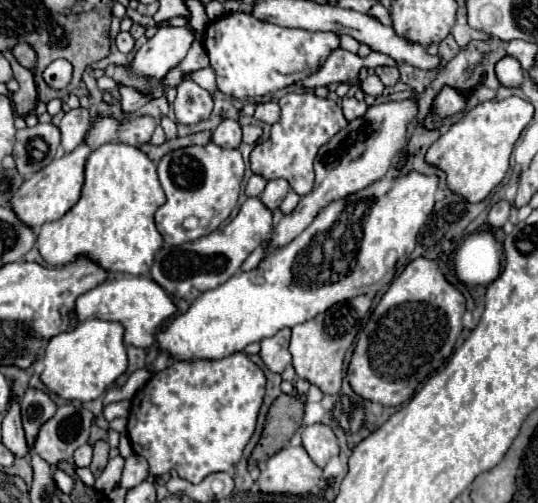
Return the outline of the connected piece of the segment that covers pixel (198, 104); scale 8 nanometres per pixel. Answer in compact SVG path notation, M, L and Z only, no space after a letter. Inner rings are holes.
M187 79L187 87L179 85L181 89L181 123L195 125L199 121L209 119L213 111L213 95L199 87L195 81Z

